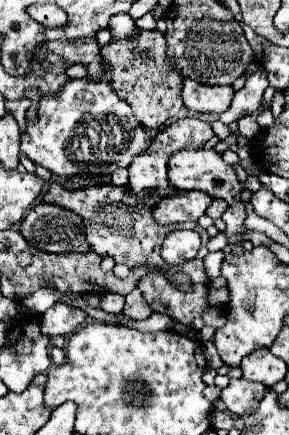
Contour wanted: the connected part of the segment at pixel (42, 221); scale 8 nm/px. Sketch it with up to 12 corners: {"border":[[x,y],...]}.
{"border":[[33,206],[19,232],[43,252],[89,252],[83,220]]}

